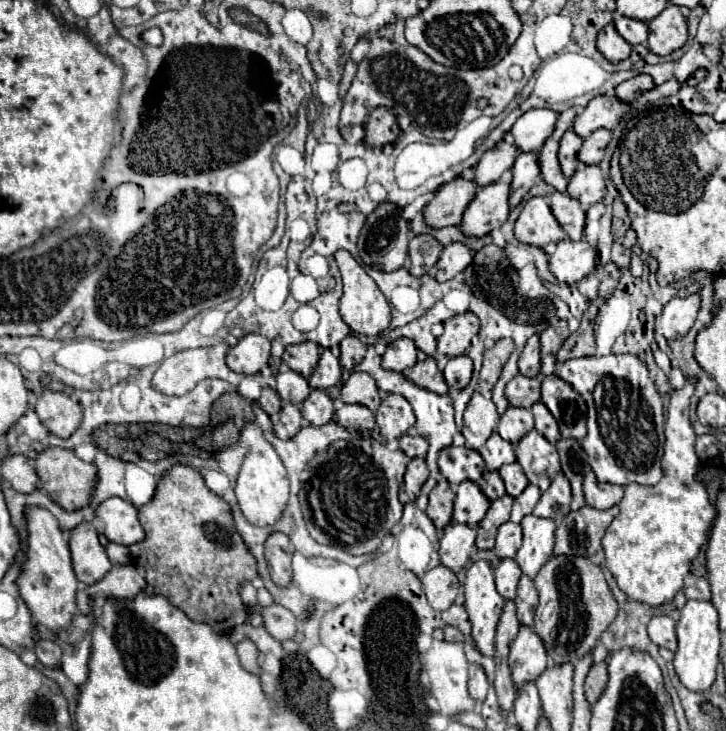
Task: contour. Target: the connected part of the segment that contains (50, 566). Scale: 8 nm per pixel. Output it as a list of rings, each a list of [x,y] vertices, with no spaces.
[[[26,506],[26,530],[28,530],[28,542],[26,542],[28,550],[26,550],[26,562],[22,564],[20,574],[16,578],[18,592],[26,602],[28,610],[34,614],[32,620],[36,624],[46,626],[52,632],[66,630],[72,622],[72,616],[76,614],[76,588],[78,588],[66,536],[58,520],[52,516],[52,512],[40,506]]]

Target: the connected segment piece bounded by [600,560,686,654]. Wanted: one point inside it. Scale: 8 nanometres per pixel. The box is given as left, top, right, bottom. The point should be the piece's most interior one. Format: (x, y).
(628, 630)

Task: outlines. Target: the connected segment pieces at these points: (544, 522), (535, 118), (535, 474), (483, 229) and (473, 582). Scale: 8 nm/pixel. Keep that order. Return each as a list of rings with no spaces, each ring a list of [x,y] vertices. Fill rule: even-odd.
[[[524,516],[520,522],[524,530],[524,544],[516,554],[516,562],[528,578],[534,578],[554,550],[554,522],[548,518]]]
[[[528,110],[516,120],[510,134],[514,136],[514,144],[520,152],[538,152],[546,138],[552,134],[554,124],[556,114],[552,110]]]
[[[530,430],[516,446],[516,460],[524,468],[530,484],[538,486],[542,492],[548,490],[556,474],[560,472],[560,458],[556,446],[550,444],[542,434]]]
[[[494,182],[486,188],[478,188],[474,200],[462,214],[460,232],[470,238],[482,238],[500,228],[508,218],[508,184]]]
[[[480,560],[468,568],[464,592],[464,608],[472,622],[472,642],[480,650],[480,654],[492,658],[496,652],[496,624],[506,600],[500,598],[500,594],[494,588],[494,576],[488,562]]]

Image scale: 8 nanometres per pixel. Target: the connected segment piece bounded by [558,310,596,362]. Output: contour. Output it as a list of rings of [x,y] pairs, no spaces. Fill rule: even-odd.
[[[594,310],[584,312],[580,328],[566,338],[562,348],[558,350],[558,362],[564,362],[568,358],[580,358],[580,356],[594,356],[596,344],[592,334],[592,322],[594,322]]]

